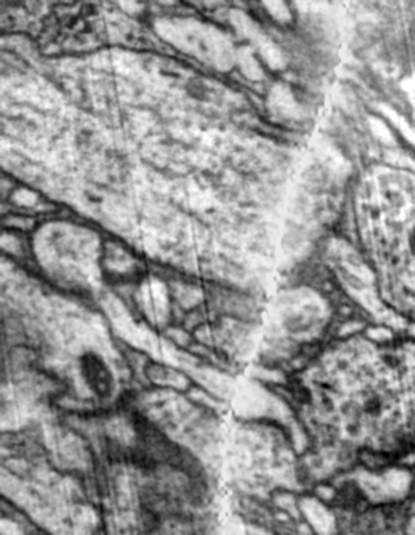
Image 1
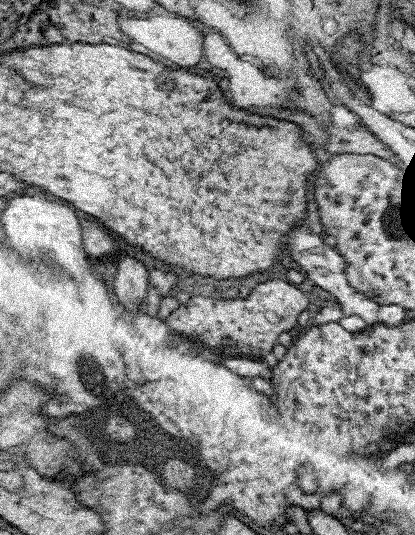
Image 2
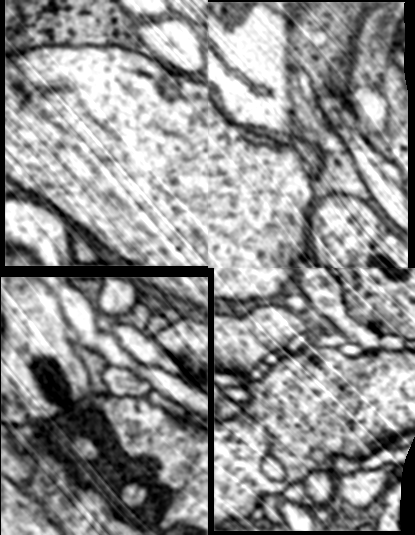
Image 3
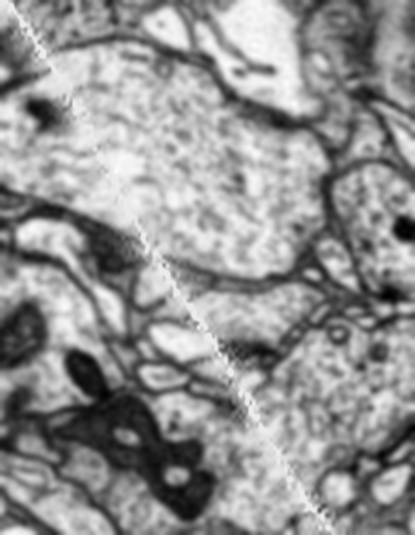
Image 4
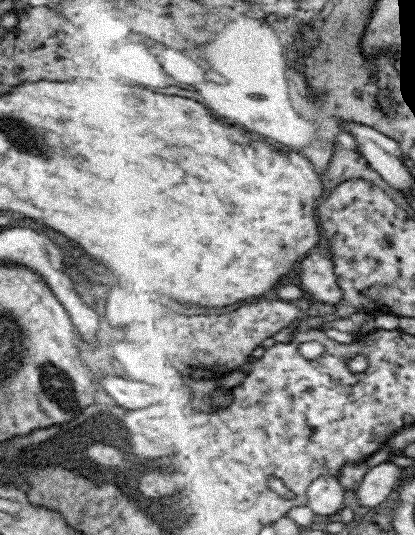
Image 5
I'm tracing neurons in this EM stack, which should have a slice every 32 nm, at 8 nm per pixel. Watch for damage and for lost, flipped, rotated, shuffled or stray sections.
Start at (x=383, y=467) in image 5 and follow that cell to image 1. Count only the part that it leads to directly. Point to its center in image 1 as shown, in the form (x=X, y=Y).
(x=392, y=484)

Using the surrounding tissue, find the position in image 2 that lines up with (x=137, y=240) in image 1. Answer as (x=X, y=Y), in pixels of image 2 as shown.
(x=115, y=221)

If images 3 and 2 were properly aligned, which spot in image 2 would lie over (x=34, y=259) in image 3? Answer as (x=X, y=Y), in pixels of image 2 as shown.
(x=53, y=256)

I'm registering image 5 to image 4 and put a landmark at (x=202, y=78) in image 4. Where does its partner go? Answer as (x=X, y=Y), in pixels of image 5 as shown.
(x=185, y=109)

